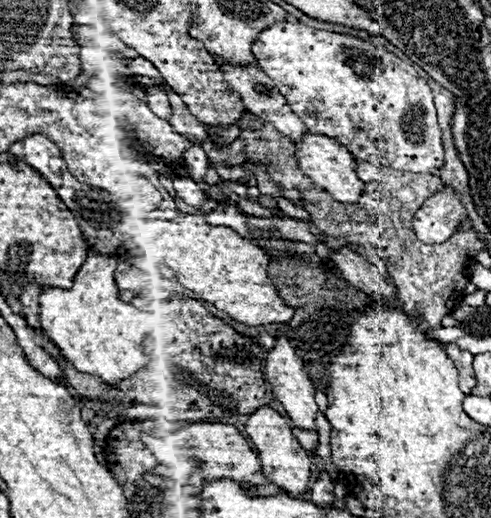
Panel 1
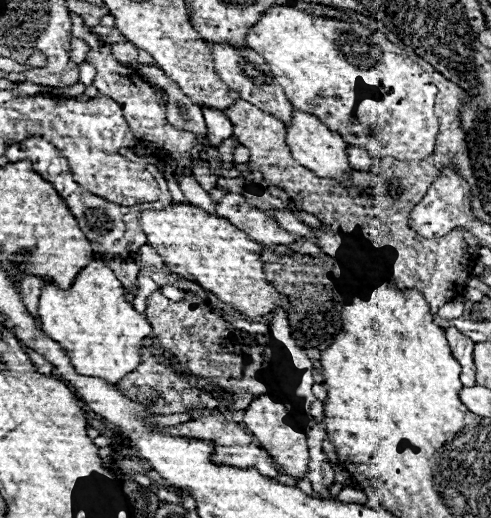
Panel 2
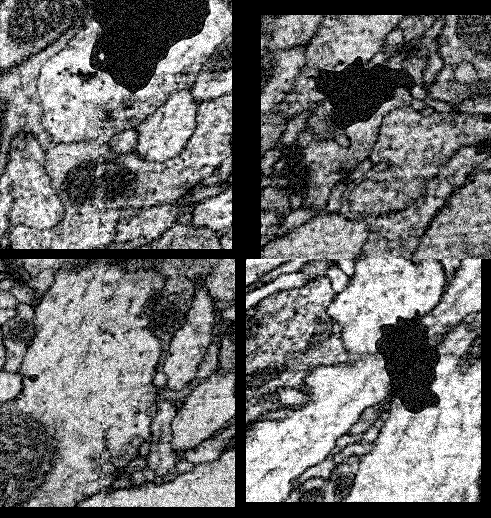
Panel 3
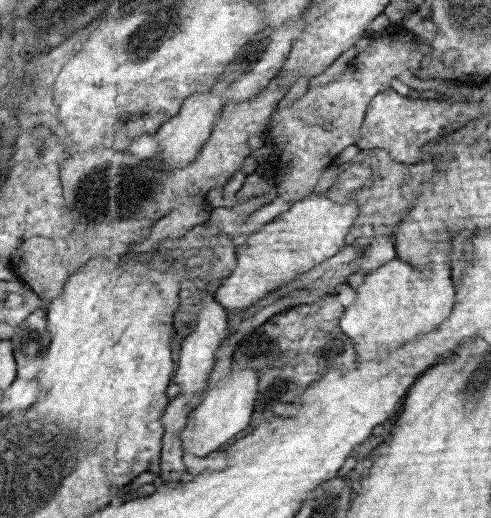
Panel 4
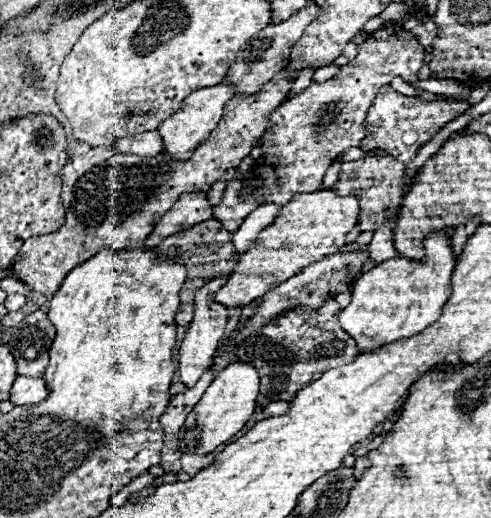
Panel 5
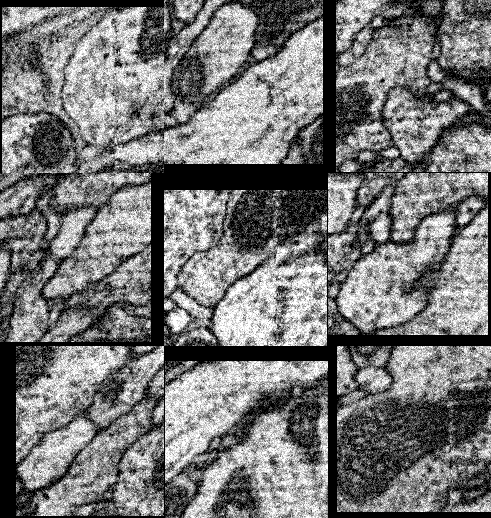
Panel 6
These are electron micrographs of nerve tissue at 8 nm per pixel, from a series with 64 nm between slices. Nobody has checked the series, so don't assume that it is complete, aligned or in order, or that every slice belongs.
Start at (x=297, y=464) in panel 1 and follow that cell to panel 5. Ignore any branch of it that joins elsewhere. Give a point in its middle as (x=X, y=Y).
(x=231, y=400)

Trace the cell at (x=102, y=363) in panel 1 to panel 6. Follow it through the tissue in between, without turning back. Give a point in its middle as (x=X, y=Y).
(x=380, y=294)

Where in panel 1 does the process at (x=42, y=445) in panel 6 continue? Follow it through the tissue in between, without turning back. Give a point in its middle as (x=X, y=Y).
(x=327, y=164)

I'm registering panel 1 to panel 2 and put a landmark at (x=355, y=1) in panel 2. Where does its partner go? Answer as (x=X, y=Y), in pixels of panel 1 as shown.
(x=356, y=8)

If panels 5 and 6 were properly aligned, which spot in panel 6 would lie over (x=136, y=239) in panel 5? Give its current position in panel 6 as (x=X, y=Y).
(x=299, y=256)

